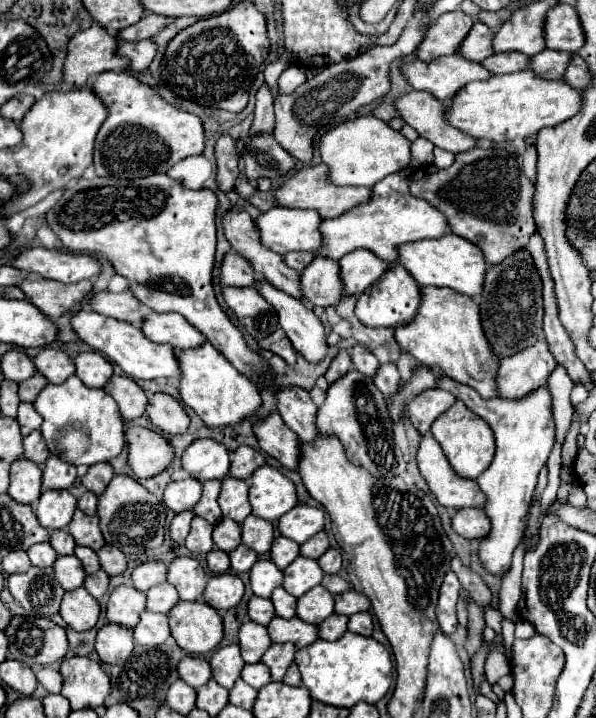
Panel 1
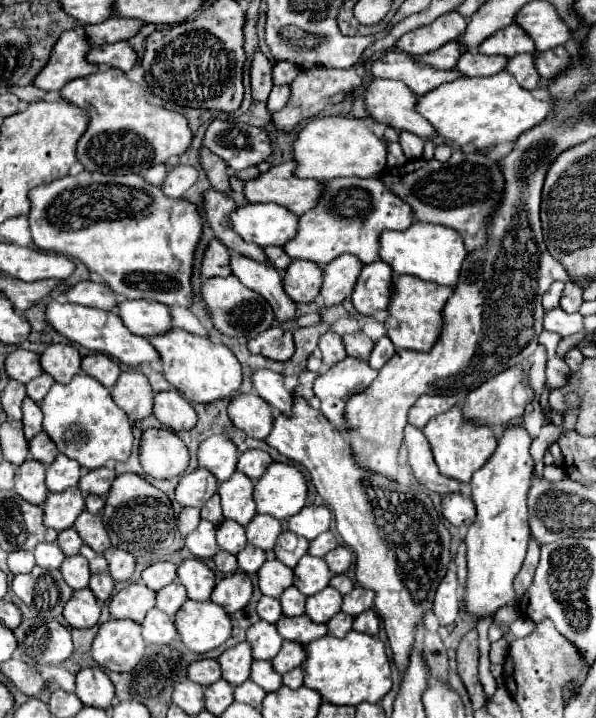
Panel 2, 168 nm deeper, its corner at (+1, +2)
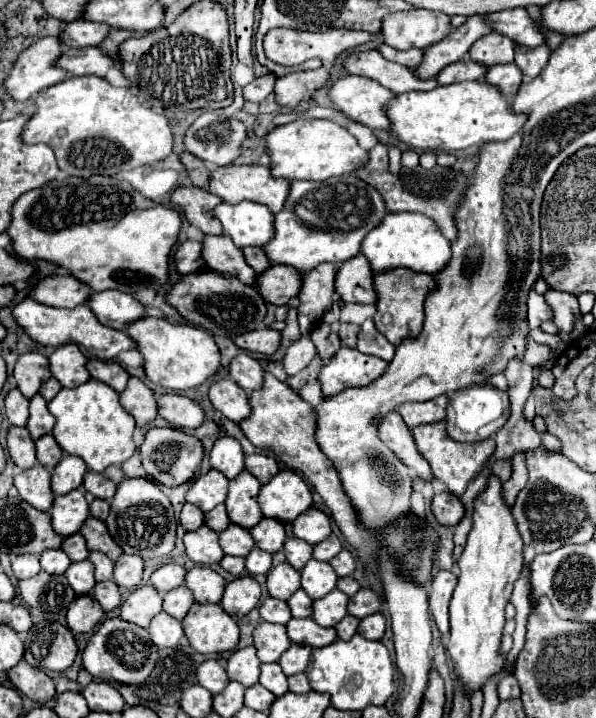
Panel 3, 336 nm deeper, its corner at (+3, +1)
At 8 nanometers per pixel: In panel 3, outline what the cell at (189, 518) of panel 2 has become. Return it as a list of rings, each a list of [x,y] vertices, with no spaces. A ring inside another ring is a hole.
[[[186,502],[180,514],[180,522],[186,530],[198,530],[204,524],[204,512],[198,506]]]

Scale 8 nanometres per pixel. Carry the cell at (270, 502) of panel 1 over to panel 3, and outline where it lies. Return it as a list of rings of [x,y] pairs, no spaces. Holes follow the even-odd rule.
[[[280,470],[262,486],[258,504],[264,516],[280,522],[294,522],[298,514],[312,506],[312,492],[296,472]]]

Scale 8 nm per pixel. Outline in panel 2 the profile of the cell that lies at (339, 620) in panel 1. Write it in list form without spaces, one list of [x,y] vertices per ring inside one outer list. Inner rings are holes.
[[[336,613],[328,623],[326,623],[326,627],[328,627],[328,633],[332,635],[332,637],[344,637],[350,629],[352,629],[352,621],[354,621],[354,617],[352,615],[346,615],[346,613]]]

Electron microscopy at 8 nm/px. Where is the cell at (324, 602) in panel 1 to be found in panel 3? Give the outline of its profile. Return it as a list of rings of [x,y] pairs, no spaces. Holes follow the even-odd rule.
[[[332,590],[328,596],[314,600],[314,620],[320,626],[336,626],[346,614],[348,606],[348,596],[340,590]]]

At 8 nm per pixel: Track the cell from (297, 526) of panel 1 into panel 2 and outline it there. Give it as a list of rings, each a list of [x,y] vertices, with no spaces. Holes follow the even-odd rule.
[[[306,505],[300,509],[300,513],[296,513],[294,517],[288,519],[288,529],[296,535],[306,537],[308,541],[316,539],[320,533],[328,531],[330,527],[330,519],[332,513],[328,507],[320,507],[320,505]]]

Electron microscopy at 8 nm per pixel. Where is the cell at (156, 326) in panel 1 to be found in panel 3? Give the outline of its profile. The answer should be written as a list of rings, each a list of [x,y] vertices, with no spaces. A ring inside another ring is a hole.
[[[118,290],[92,292],[86,304],[90,304],[90,310],[104,326],[116,330],[124,330],[126,324],[144,316],[144,306],[134,296]]]

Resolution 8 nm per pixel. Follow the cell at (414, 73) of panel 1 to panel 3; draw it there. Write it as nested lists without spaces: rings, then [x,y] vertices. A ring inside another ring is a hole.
[[[378,50],[348,54],[344,58],[344,70],[346,70],[346,74],[356,74],[356,76],[376,80],[378,84],[392,90],[394,94],[404,94],[404,92],[412,92],[412,90],[432,90],[436,86],[434,78],[424,82],[424,80],[416,78],[410,68],[382,58],[382,54]]]

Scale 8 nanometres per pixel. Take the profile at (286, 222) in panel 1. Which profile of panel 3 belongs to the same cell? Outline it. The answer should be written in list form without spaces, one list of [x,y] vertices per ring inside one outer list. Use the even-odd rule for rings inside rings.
[[[238,202],[218,204],[214,216],[220,220],[224,234],[228,234],[236,246],[266,246],[274,234],[274,214],[260,204]]]

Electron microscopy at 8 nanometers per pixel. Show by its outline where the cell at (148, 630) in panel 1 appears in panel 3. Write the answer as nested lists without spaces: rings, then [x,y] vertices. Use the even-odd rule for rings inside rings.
[[[160,612],[160,614],[152,620],[148,632],[150,632],[152,642],[156,642],[158,648],[176,646],[176,644],[180,642],[180,638],[184,636],[184,628],[182,628],[180,620],[170,618],[170,614],[166,614],[166,612]]]

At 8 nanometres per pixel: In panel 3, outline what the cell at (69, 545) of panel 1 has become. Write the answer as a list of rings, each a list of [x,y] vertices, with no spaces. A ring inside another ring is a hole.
[[[72,534],[68,538],[64,538],[64,544],[62,544],[62,550],[70,556],[72,562],[80,562],[80,560],[86,560],[88,558],[88,548],[86,548],[86,542],[84,542],[84,536],[82,534]]]

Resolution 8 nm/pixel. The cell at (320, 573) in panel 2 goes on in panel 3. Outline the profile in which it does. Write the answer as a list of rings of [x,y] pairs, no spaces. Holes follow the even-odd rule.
[[[310,560],[304,570],[302,570],[302,588],[312,600],[324,598],[328,592],[336,588],[338,576],[330,562],[320,562],[320,560]]]

